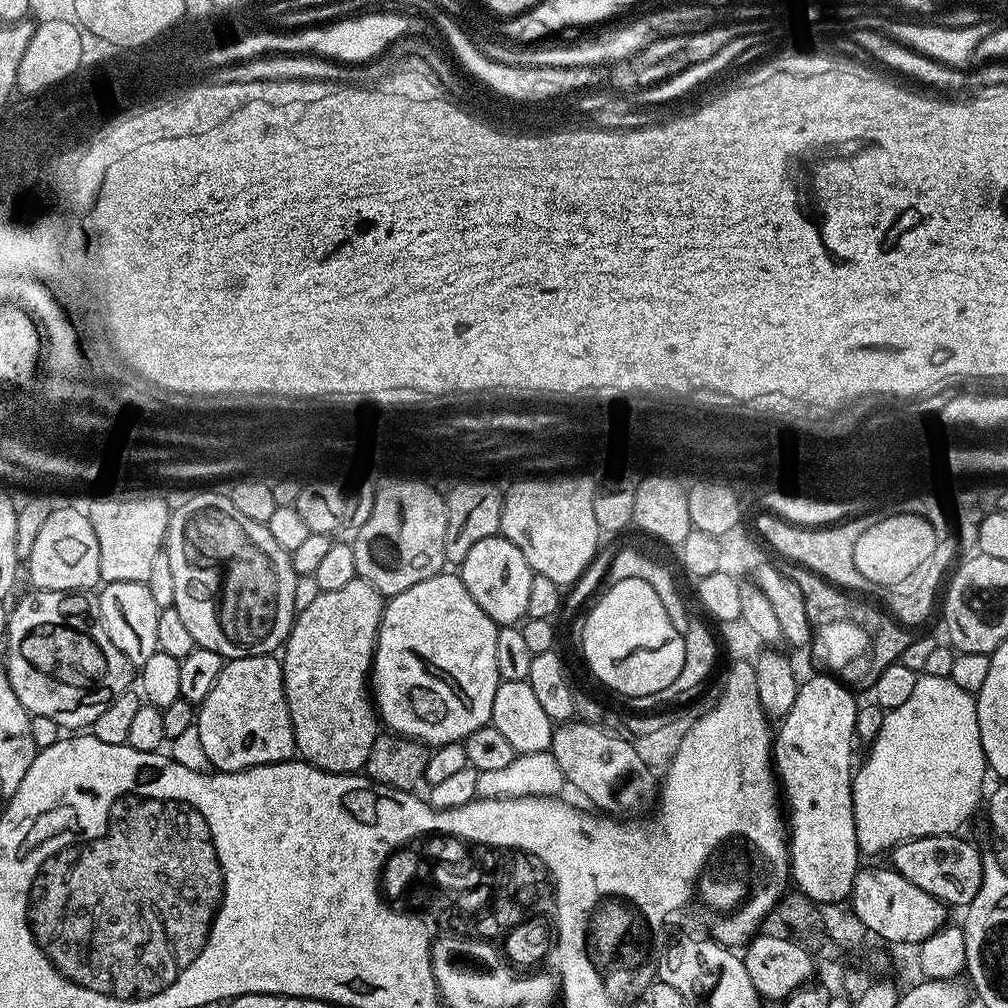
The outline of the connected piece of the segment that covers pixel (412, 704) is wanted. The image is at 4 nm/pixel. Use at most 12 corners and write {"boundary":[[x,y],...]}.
{"boundary":[[455,571],[385,603],[370,696],[389,733],[489,727],[498,626]]}

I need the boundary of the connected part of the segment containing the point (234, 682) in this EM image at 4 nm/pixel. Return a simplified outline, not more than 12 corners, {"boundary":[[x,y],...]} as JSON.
{"boundary":[[227,661],[194,724],[215,771],[293,759],[283,663]]}

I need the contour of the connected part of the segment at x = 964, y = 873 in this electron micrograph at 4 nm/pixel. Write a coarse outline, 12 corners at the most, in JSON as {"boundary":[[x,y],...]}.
{"boundary":[[960,834],[891,849],[891,867],[945,906],[974,902],[984,861]]}

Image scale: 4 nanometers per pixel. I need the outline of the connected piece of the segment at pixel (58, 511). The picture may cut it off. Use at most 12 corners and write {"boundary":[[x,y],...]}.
{"boundary":[[53,507],[27,567],[36,590],[101,583],[87,511]]}

